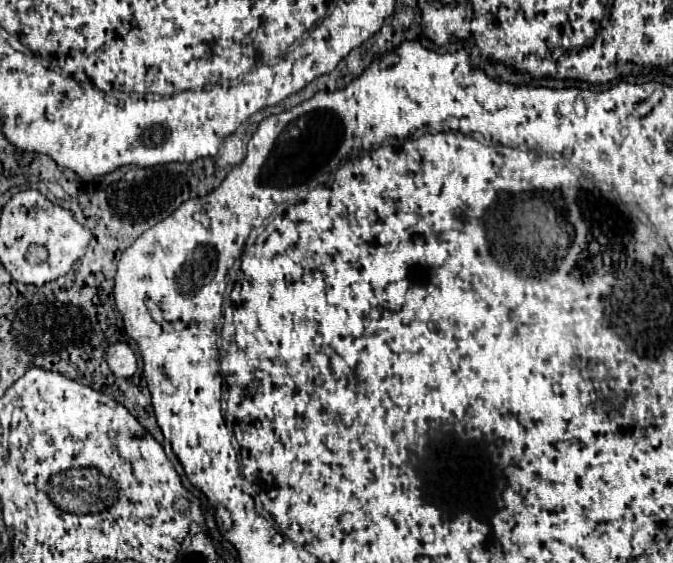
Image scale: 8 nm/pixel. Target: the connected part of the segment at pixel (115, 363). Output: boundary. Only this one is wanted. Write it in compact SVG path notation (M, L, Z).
M118 341L108 347L106 361L116 377L132 377L136 373L136 355L124 341Z

